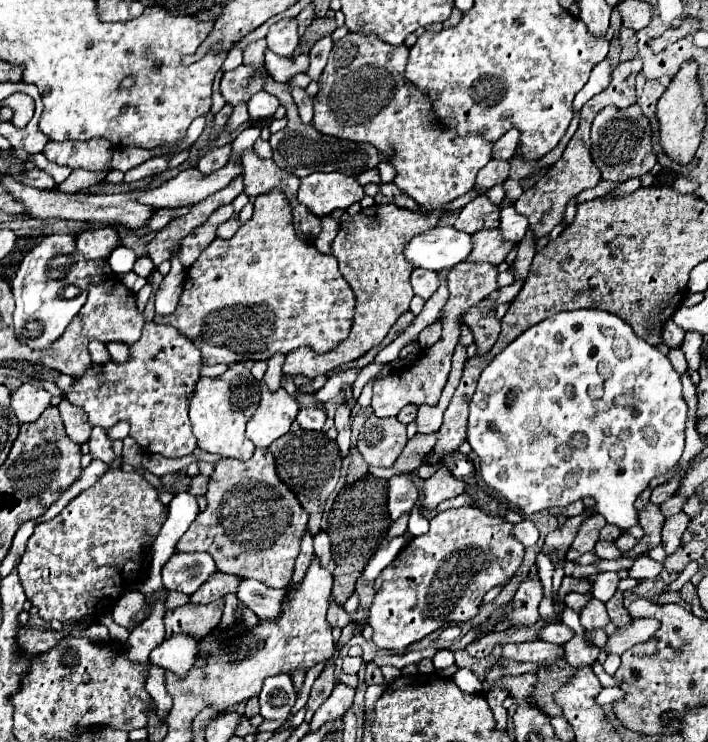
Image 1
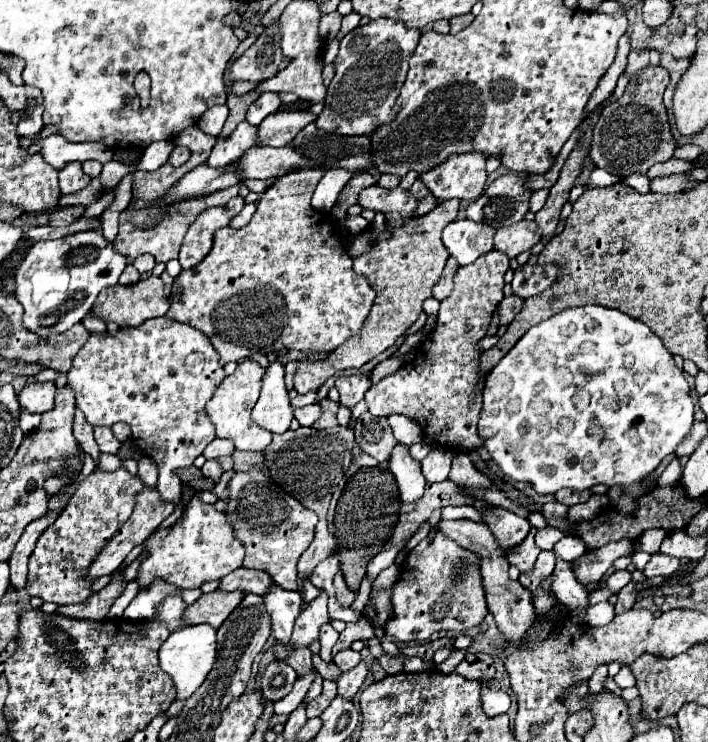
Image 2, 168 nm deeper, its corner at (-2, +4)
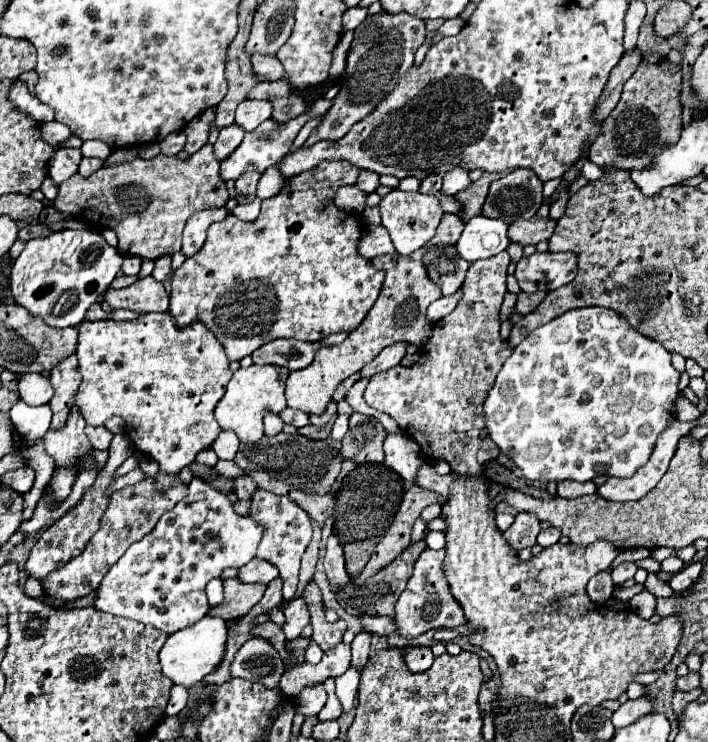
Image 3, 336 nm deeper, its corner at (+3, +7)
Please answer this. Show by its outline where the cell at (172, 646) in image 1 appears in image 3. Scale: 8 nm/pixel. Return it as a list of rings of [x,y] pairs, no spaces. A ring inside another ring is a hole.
[[[205,615],[195,625],[169,635],[167,643],[163,645],[163,649],[159,653],[163,675],[169,677],[175,685],[183,685],[183,687],[191,687],[191,685],[199,683],[203,677],[213,673],[213,669],[223,661],[225,641],[227,641],[225,621],[221,617]]]

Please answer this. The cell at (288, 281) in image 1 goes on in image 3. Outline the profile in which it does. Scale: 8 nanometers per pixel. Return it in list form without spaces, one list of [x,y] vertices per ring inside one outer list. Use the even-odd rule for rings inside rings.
[[[323,161],[315,169],[291,177],[279,195],[265,199],[255,221],[245,223],[227,215],[225,221],[213,223],[201,251],[173,273],[169,311],[177,325],[185,327],[195,319],[205,323],[223,341],[229,361],[239,361],[279,337],[321,341],[331,333],[357,329],[377,301],[385,277],[381,269],[357,253],[363,235],[359,215],[341,211],[333,203],[337,189],[355,185],[359,173],[349,161]]]

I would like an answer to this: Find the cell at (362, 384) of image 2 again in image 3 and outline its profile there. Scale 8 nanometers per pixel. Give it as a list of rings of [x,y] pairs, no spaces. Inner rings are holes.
[[[407,343],[389,345],[367,367],[363,367],[363,371],[359,375],[361,377],[371,377],[375,373],[381,373],[381,371],[387,371],[391,367],[397,367],[401,363],[401,359],[405,357],[405,353],[407,353]]]

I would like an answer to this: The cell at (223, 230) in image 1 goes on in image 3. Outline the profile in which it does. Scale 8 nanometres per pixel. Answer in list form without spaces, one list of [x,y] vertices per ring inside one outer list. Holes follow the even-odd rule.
[[[255,199],[253,203],[249,205],[237,205],[233,209],[233,215],[241,221],[255,221],[257,215],[259,215],[259,207],[261,207],[261,199]]]

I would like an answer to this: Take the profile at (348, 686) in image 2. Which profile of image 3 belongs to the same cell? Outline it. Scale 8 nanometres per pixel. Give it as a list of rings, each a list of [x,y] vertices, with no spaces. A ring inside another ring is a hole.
[[[361,631],[361,633],[355,635],[355,639],[351,643],[351,649],[353,649],[353,665],[357,669],[363,669],[363,665],[369,659],[369,645],[371,645],[371,633]]]

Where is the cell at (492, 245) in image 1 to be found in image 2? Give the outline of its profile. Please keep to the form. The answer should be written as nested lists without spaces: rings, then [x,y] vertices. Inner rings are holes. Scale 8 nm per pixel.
[[[520,220],[512,226],[502,226],[494,236],[494,250],[504,252],[508,258],[516,258],[520,252],[530,250],[540,242],[540,230],[530,220]]]

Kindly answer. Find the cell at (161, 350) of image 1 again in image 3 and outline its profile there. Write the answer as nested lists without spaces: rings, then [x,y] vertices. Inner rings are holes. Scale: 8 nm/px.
[[[165,311],[165,313],[147,313],[147,315],[141,315],[141,317],[135,319],[135,321],[113,321],[113,319],[93,321],[93,323],[83,321],[83,323],[79,325],[77,357],[79,357],[79,373],[81,373],[83,381],[81,381],[81,387],[79,387],[77,395],[75,395],[75,405],[79,407],[79,411],[81,411],[81,415],[85,417],[85,421],[87,421],[89,425],[103,425],[103,423],[105,423],[109,417],[113,417],[113,415],[123,417],[123,419],[125,419],[125,431],[127,431],[127,435],[133,439],[135,447],[137,447],[139,451],[143,451],[145,455],[149,455],[151,459],[155,459],[155,461],[159,463],[159,467],[161,467],[163,473],[171,473],[171,475],[179,473],[183,467],[187,467],[187,465],[191,465],[191,463],[195,461],[195,455],[197,455],[199,451],[209,449],[209,447],[213,445],[213,441],[217,439],[221,427],[219,427],[219,423],[217,423],[215,417],[213,417],[213,409],[215,409],[215,405],[221,401],[221,397],[223,397],[223,393],[225,393],[225,389],[227,389],[227,383],[229,383],[231,377],[233,377],[233,371],[229,369],[229,361],[227,361],[227,355],[225,355],[223,345],[217,341],[217,337],[215,337],[203,323],[193,321],[193,323],[187,325],[187,327],[179,327],[169,311]]]

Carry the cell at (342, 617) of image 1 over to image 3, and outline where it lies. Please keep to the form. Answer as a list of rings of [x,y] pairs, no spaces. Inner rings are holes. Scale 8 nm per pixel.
[[[335,535],[327,541],[327,553],[323,557],[327,579],[333,587],[343,587],[349,583],[349,575],[345,571],[345,559],[343,559],[343,547]]]

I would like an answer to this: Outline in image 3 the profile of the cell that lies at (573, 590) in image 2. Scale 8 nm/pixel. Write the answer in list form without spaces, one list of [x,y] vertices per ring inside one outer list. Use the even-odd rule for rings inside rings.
[[[549,527],[549,529],[543,529],[543,531],[539,533],[537,543],[539,543],[541,547],[551,547],[551,545],[555,545],[555,543],[559,541],[559,537],[561,537],[561,531]]]

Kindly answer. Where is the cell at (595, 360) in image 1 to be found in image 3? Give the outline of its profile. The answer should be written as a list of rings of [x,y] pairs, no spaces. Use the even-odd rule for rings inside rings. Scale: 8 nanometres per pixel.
[[[583,307],[583,309],[573,309],[569,313],[563,313],[561,317],[553,319],[547,325],[537,327],[527,339],[523,339],[513,355],[505,361],[501,367],[493,389],[489,391],[489,397],[485,401],[485,419],[487,419],[487,431],[491,439],[497,443],[503,455],[511,457],[515,465],[523,471],[523,475],[531,481],[589,481],[597,475],[611,475],[611,477],[631,477],[635,469],[643,465],[643,461],[649,459],[655,441],[659,433],[669,425],[669,421],[675,415],[675,399],[679,395],[679,373],[671,365],[671,353],[659,345],[657,341],[637,333],[637,329],[631,329],[631,325],[617,313],[605,309],[605,307]]]

